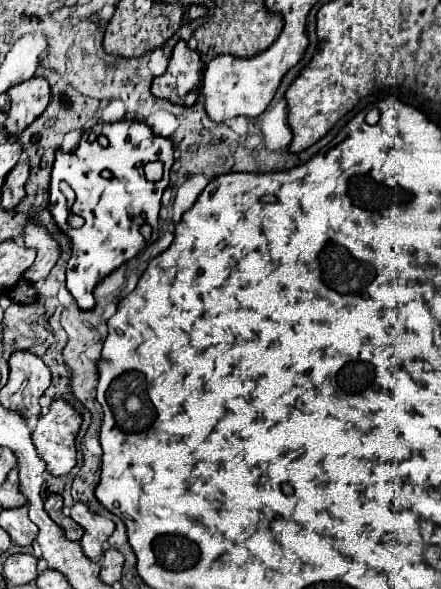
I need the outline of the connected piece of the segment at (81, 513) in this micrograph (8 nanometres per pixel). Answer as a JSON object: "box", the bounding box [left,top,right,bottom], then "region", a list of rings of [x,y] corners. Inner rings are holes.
{"box":[71,502,115,562],"region":[[[85,502],[73,504],[71,518],[85,530],[85,534],[81,538],[81,548],[85,552],[85,556],[89,556],[89,560],[93,560],[93,562],[99,562],[99,558],[103,556],[103,544],[113,534],[115,524],[111,520],[91,512]]]}

